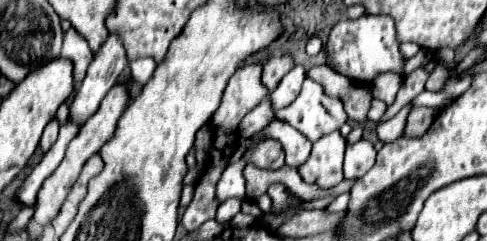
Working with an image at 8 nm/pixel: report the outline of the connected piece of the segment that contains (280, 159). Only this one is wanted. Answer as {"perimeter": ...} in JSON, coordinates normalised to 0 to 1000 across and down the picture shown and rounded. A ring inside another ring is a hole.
{"perimeter":[[[542,581],[526,614],[509,614],[497,656],[526,680],[530,697],[567,705],[567,697],[583,689],[587,639],[583,639],[583,614],[579,614],[579,598],[571,581]]]}

